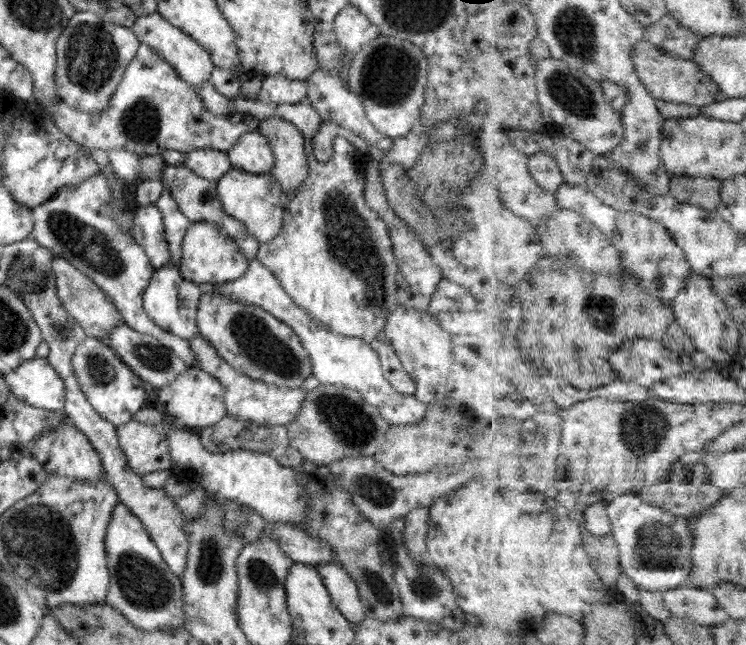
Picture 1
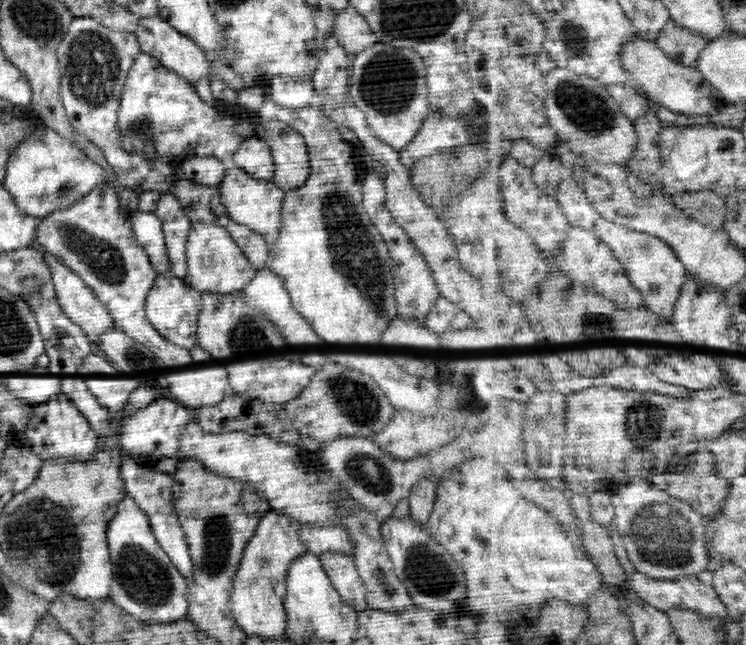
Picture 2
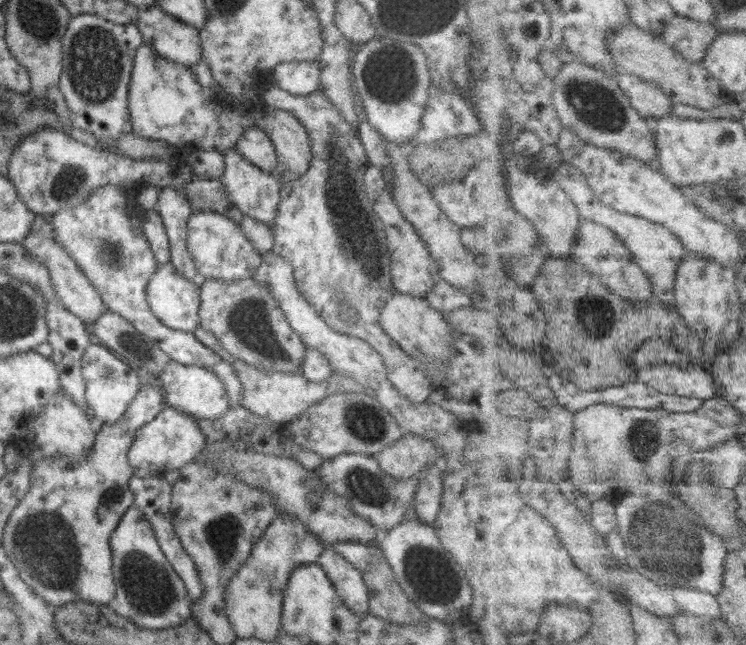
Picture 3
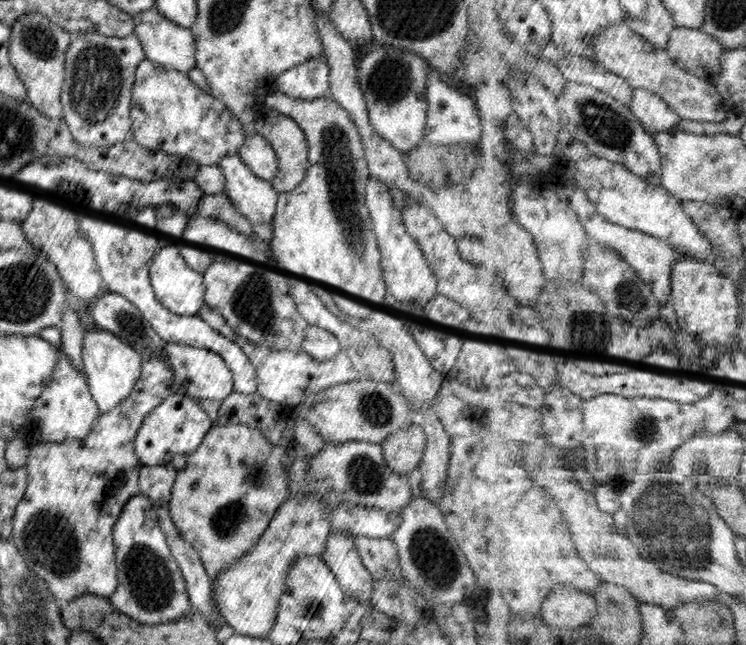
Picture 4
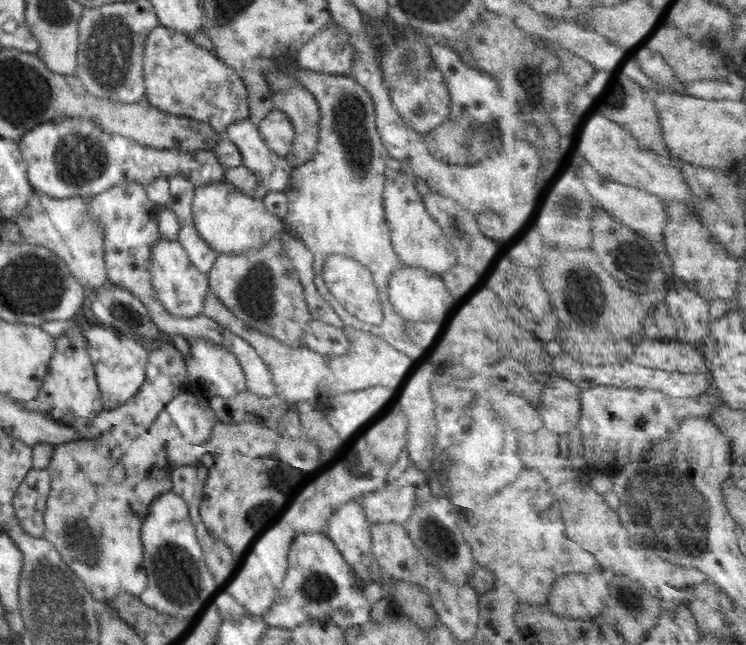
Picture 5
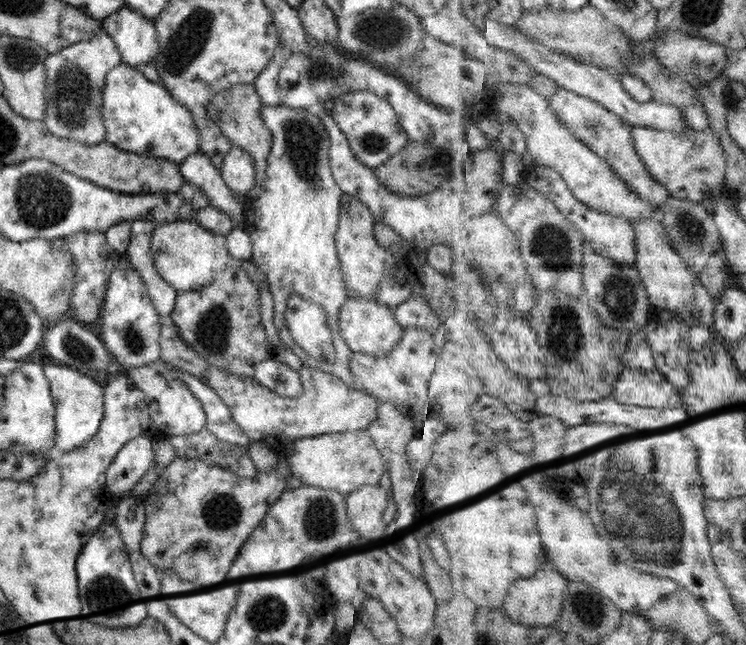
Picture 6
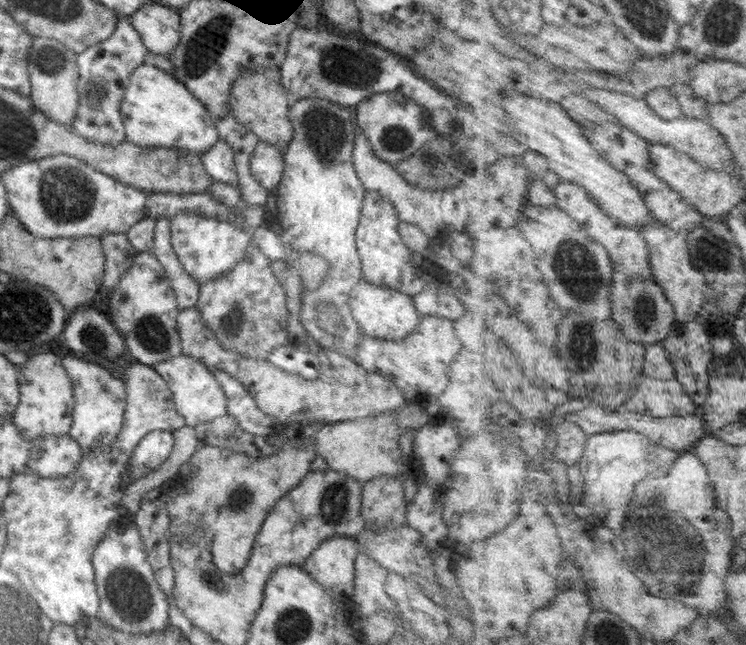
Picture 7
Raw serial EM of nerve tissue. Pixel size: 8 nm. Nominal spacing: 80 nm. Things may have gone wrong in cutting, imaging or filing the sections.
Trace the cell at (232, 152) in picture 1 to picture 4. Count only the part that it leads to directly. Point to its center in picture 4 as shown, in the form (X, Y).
(255, 152)

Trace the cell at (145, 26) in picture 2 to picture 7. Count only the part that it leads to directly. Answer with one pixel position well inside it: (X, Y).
(159, 27)

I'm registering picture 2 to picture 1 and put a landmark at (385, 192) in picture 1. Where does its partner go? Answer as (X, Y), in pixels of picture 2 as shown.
(385, 202)

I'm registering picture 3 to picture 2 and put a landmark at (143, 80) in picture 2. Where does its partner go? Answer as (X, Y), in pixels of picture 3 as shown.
(143, 73)

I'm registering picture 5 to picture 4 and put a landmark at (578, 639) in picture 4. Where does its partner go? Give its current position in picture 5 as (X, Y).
(587, 631)

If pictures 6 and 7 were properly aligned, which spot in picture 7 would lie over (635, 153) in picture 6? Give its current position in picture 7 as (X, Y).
(654, 171)

